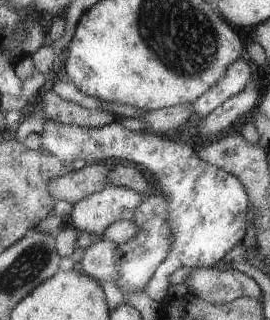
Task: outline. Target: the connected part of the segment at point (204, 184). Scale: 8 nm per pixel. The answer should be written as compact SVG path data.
M47 120L42 148L67 162L84 160L88 165L97 162L130 160L159 181L160 191L168 199L170 225L174 234L168 259L162 262L149 279L145 293L157 302L169 301L168 276L180 267L213 268L224 263L241 250L246 233L249 192L238 176L216 167L201 158L190 145L172 141L154 131L130 131L118 122L101 128L85 128Z

